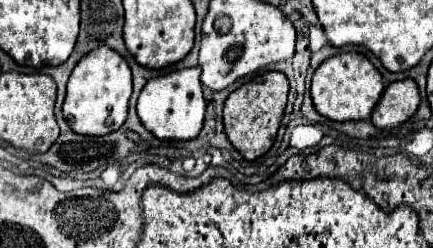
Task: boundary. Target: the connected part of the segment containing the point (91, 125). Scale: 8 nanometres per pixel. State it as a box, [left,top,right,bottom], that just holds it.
[64,46,132,136]

